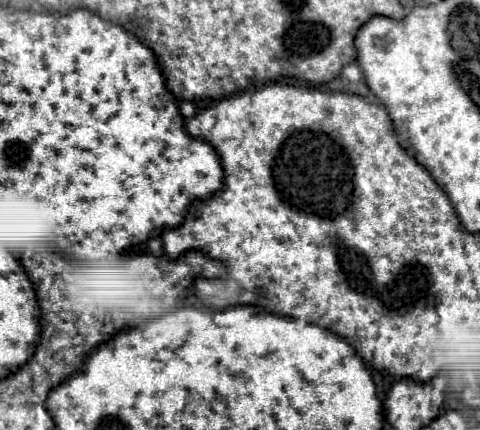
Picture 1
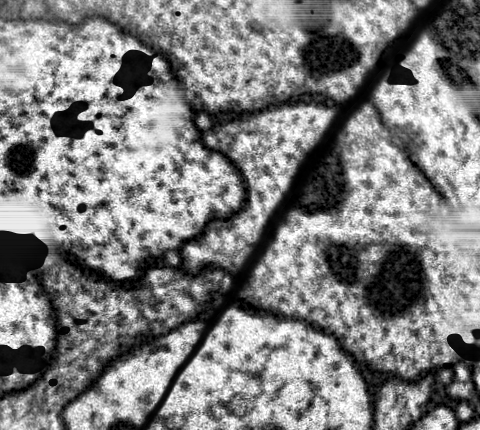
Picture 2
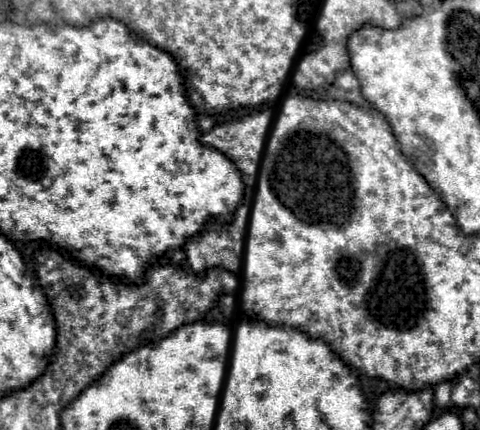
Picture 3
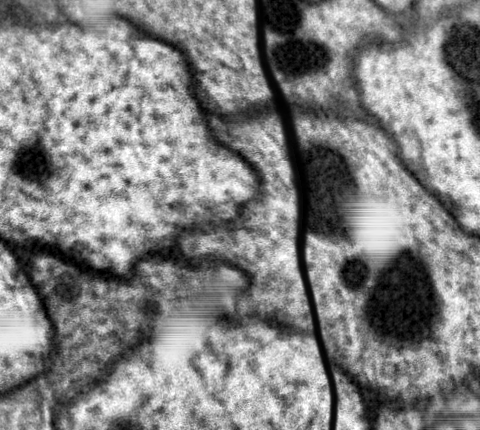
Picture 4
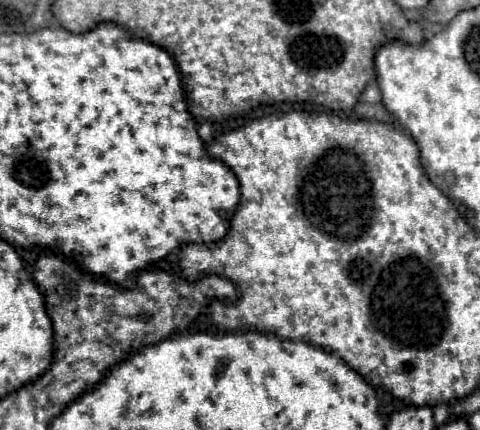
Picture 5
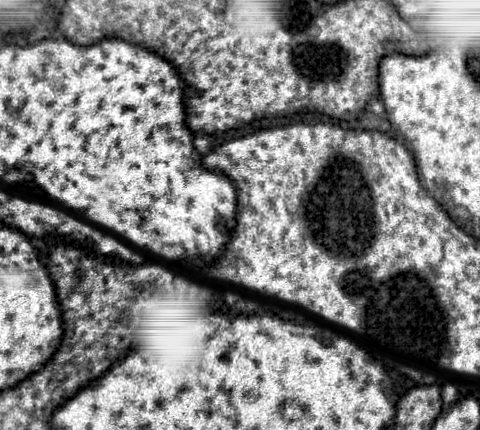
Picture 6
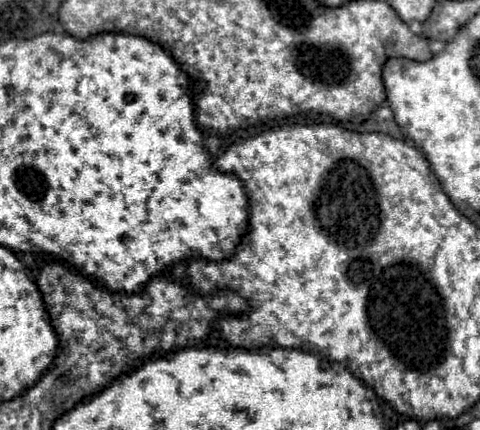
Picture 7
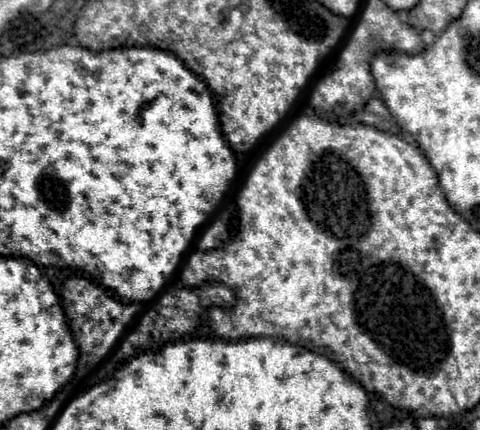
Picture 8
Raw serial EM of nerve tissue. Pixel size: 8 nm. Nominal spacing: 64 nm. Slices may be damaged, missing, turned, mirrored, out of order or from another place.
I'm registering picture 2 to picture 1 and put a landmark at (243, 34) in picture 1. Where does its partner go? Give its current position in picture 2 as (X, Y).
(259, 44)

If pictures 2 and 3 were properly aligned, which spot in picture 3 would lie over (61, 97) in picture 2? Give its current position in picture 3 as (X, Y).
(66, 96)

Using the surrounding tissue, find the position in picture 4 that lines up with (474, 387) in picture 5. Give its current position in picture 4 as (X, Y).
(463, 392)

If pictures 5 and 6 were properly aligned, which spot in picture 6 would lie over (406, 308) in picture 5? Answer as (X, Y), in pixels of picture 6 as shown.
(404, 321)

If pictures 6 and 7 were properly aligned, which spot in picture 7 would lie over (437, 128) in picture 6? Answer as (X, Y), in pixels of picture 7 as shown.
(445, 127)

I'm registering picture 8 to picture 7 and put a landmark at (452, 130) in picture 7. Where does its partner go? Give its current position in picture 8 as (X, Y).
(444, 119)

